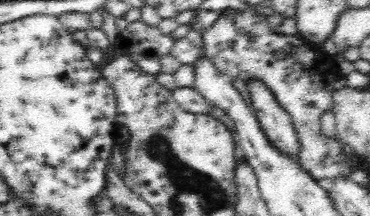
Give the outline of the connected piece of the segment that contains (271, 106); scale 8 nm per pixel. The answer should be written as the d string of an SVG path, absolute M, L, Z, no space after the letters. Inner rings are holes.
M248 80L253 110L270 142L286 156L299 160L299 140L290 114L278 104L270 89L259 80Z

